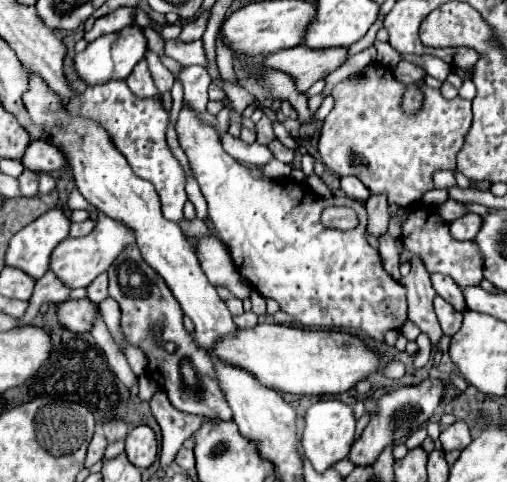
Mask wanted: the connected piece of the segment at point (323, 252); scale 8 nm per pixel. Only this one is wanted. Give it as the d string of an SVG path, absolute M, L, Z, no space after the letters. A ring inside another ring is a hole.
M184 107L180 111L176 131L180 145L188 155L190 167L196 175L196 181L200 183L200 189L208 201L208 215L212 217L218 229L218 237L228 247L238 273L248 279L260 295L278 301L284 313L296 317L296 323L312 329L354 327L364 331L374 341L384 341L384 335L390 329L402 329L402 325L408 321L408 303L404 297L404 287L390 273L384 271L380 253L366 243L366 209L360 201L350 199L346 195L322 199L306 183L298 183L288 177L280 181L252 177L246 167L242 167L222 149L216 131L200 123L192 109ZM328 205L352 207L358 213L356 229L340 231L324 227L320 221L320 213Z

